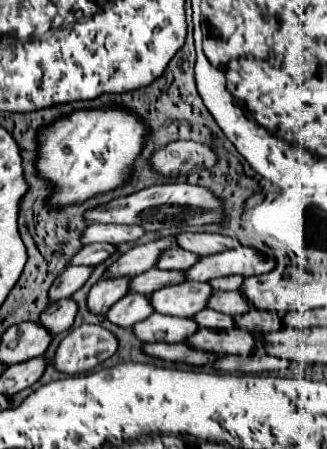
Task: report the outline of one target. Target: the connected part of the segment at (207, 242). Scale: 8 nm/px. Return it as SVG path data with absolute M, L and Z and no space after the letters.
M179 233L177 245L185 251L191 251L195 255L213 255L227 249L237 247L239 243L231 237L217 235L217 233Z

